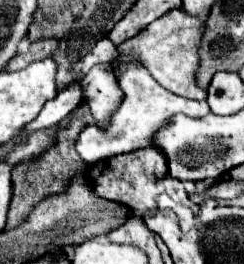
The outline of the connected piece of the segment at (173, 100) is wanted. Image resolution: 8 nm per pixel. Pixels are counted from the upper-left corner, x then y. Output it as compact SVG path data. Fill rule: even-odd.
M124 57L122 61L118 61L114 65L120 89L124 91L124 101L120 105L120 109L114 113L112 121L106 125L106 129L96 129L94 125L88 125L78 141L76 141L76 151L78 155L86 161L86 163L94 163L94 161L102 161L106 157L114 157L120 153L130 153L132 149L142 149L152 145L152 137L166 127L166 123L178 115L184 113L188 117L206 117L210 113L208 101L194 101L194 99L186 99L180 95L174 95L170 91L166 91L150 73L144 65L140 65L138 61L134 61L132 57Z

